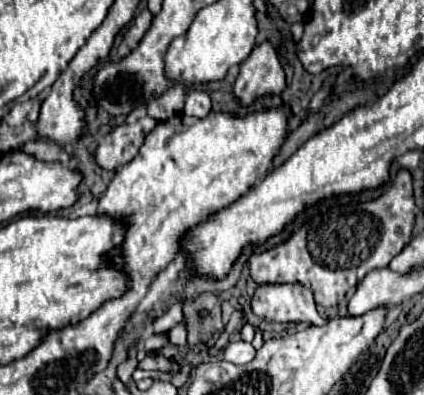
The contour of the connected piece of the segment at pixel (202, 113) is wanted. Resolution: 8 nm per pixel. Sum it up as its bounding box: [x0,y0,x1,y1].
[183,90,211,118]

